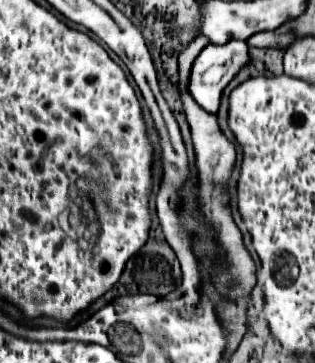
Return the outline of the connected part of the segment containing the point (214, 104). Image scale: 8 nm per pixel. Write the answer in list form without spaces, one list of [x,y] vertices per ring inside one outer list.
[[[232,40],[226,44],[210,44],[206,46],[200,56],[196,58],[194,66],[192,66],[192,80],[190,80],[190,94],[194,96],[194,100],[204,106],[204,110],[216,114],[220,108],[220,96],[222,90],[230,84],[230,80],[250,62],[250,54],[248,54],[248,44],[240,42],[240,40]]]

